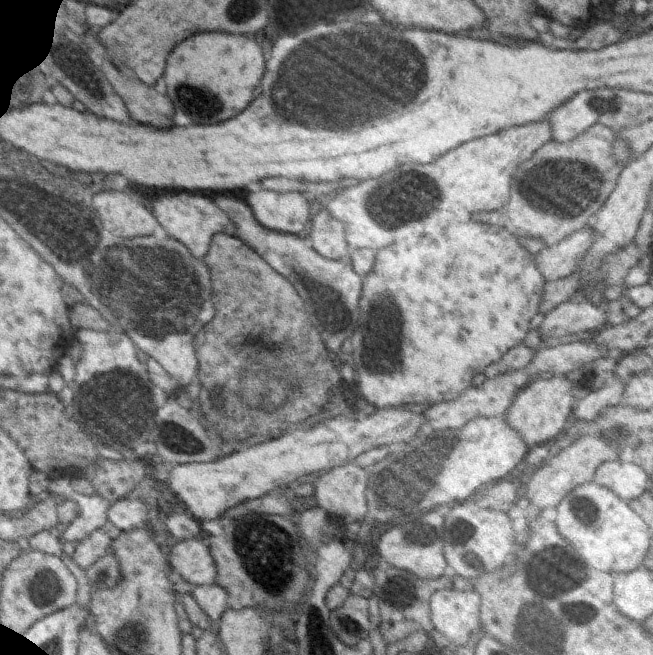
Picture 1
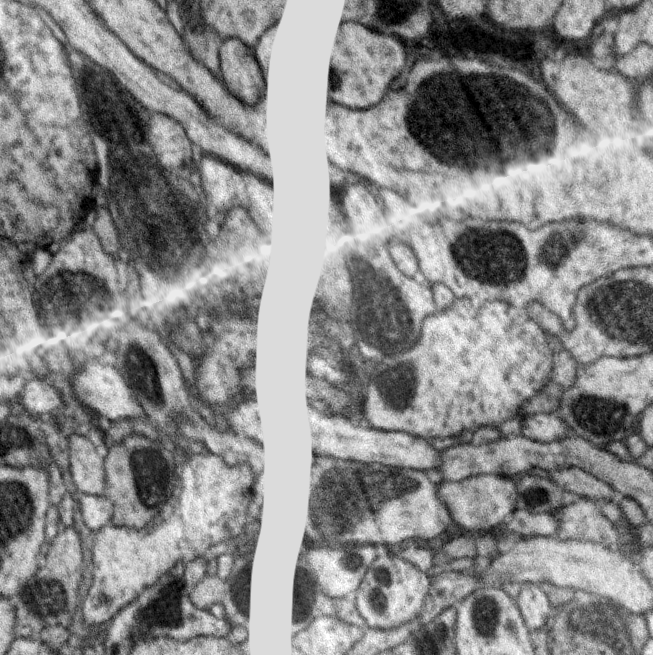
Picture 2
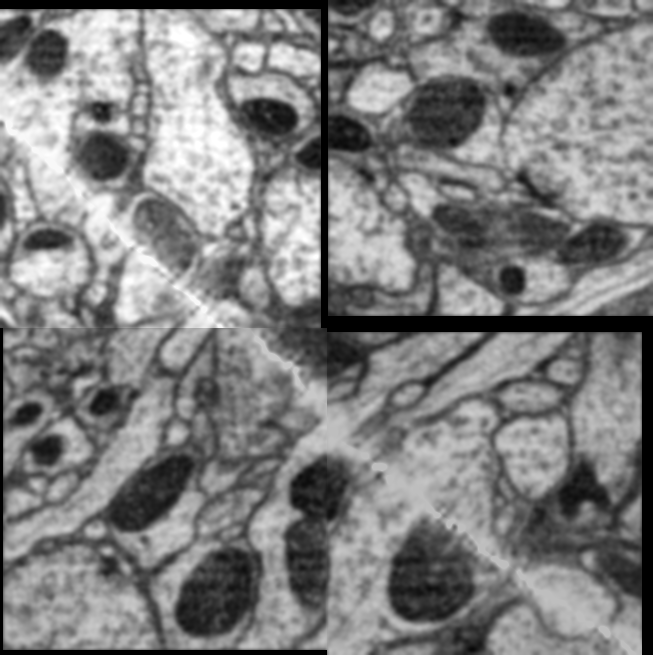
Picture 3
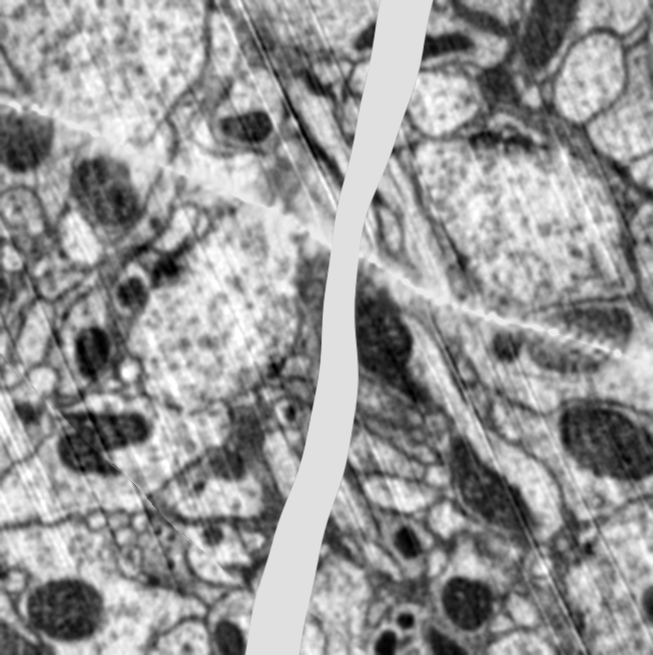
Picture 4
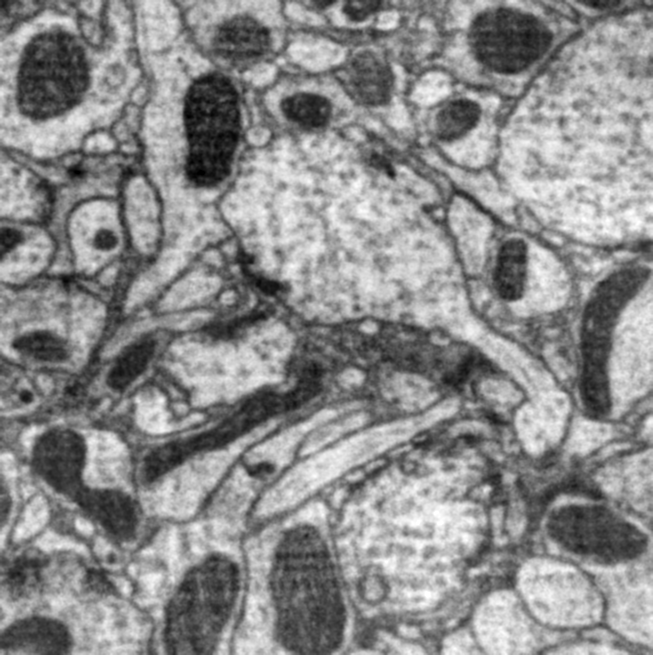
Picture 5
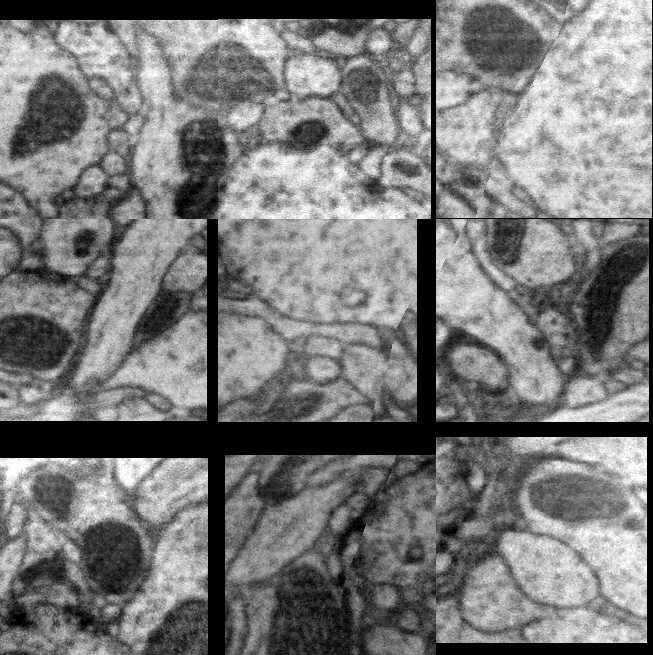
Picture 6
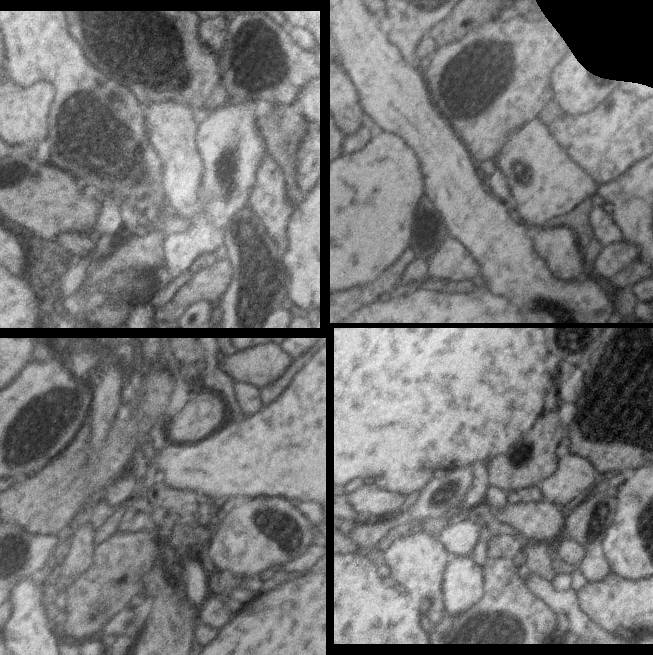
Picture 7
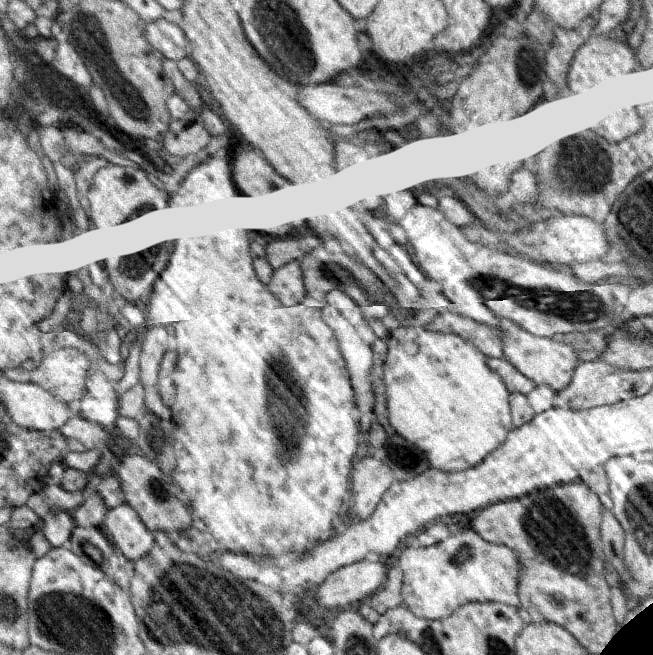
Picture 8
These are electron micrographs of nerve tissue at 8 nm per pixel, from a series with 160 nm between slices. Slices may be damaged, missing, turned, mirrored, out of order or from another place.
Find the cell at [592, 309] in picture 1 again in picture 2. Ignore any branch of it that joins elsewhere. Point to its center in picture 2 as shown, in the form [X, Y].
[548, 426]

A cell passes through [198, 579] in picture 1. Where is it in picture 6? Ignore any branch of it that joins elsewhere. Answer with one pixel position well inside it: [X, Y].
[309, 76]

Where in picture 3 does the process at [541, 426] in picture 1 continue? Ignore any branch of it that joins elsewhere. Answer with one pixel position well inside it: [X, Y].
[129, 353]

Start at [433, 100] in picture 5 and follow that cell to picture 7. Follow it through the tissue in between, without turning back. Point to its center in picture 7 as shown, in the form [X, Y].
[462, 583]

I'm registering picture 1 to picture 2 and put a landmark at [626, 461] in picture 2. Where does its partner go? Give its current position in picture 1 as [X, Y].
[638, 315]

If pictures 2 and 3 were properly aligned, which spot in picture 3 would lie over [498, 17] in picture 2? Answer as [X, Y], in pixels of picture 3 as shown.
[528, 619]

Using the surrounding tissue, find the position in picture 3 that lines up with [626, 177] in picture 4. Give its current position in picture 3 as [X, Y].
[460, 641]

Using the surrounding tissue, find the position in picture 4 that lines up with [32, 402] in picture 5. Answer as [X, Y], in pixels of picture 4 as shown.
[417, 620]

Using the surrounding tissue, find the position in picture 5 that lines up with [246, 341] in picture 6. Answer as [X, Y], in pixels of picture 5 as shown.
[268, 346]

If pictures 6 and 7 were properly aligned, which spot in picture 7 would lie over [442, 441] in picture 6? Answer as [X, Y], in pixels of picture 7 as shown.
[145, 355]

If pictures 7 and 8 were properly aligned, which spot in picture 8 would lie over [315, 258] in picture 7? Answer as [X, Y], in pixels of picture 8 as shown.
[426, 354]

